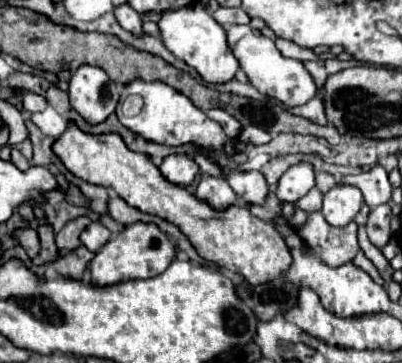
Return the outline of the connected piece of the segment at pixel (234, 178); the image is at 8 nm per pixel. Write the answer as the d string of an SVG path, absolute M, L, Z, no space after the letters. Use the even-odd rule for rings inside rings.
M229 171L227 181L231 189L245 201L263 205L267 195L267 181L259 171Z

